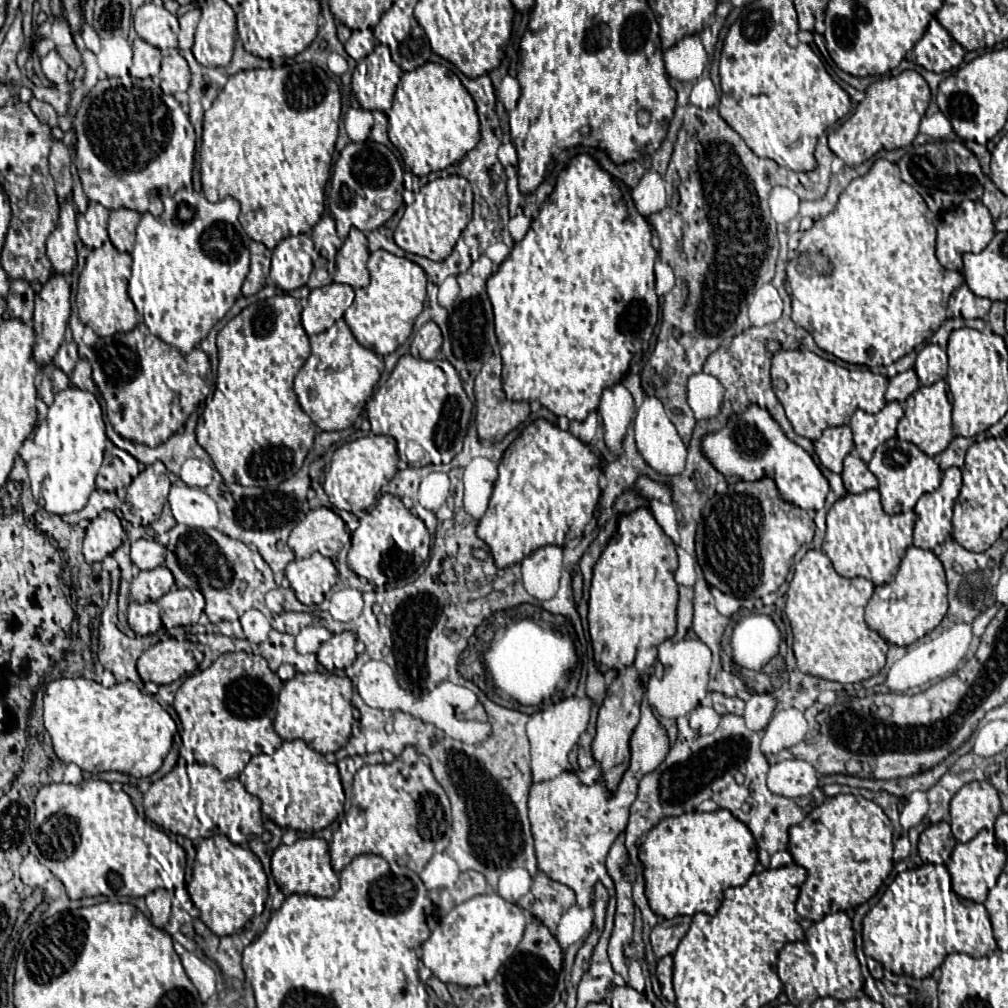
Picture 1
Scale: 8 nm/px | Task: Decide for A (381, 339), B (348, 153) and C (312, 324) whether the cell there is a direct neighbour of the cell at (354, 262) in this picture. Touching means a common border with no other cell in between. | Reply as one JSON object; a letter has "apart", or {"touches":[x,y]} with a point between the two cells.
{"A":{"touches":[368,272]},"B":{"touches":[350,229]},"C":{"touches":[346,284]}}

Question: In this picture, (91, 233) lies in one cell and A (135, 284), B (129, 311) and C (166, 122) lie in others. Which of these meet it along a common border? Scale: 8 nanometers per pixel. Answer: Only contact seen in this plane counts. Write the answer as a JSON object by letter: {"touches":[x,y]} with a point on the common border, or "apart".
{"A":"apart","B":{"touches":[101,245]},"C":{"touches":[100,204]}}

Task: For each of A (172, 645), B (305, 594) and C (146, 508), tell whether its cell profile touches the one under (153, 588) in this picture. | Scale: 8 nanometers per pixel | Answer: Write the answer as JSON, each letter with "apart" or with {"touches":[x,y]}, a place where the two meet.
{"A":"apart","B":"apart","C":"apart"}

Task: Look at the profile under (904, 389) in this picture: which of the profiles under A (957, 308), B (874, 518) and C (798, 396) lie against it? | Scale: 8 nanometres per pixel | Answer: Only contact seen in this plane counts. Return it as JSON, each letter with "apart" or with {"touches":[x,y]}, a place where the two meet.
{"A":"apart","B":"apart","C":{"touches":[886,391]}}

